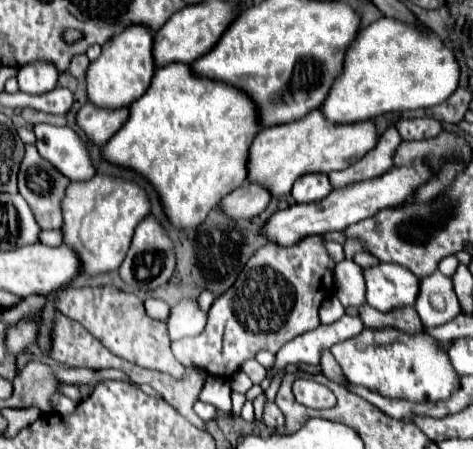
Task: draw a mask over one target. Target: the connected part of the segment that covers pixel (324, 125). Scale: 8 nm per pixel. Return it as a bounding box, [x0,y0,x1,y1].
[248,110,376,196]

